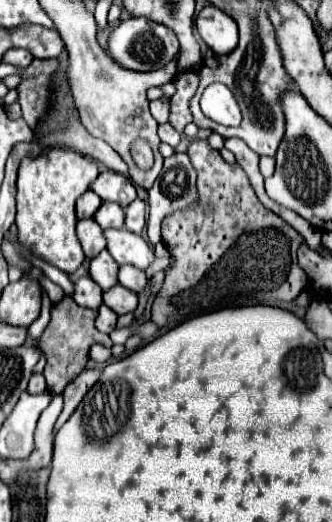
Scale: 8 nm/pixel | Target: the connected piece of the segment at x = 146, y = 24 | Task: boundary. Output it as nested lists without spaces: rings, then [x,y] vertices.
[[[144,16],[128,18],[120,22],[108,38],[108,56],[122,68],[134,72],[152,72],[156,68],[164,68],[168,62],[172,62],[178,56],[178,50],[180,44],[176,34],[170,28],[156,24]]]

